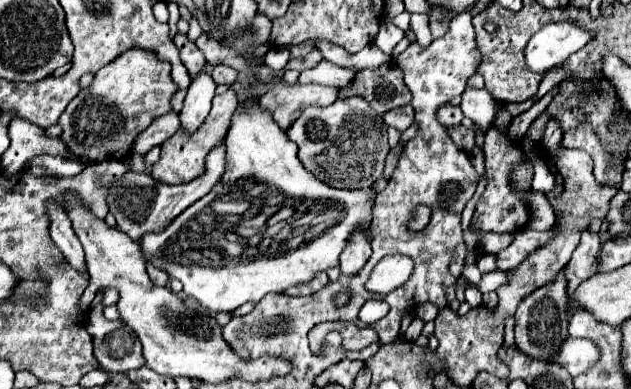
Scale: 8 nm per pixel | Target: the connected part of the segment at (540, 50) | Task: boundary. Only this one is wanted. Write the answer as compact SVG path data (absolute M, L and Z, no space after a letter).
M550 23L528 41L526 65L534 73L546 73L550 67L564 63L592 37L591 32L572 23Z

